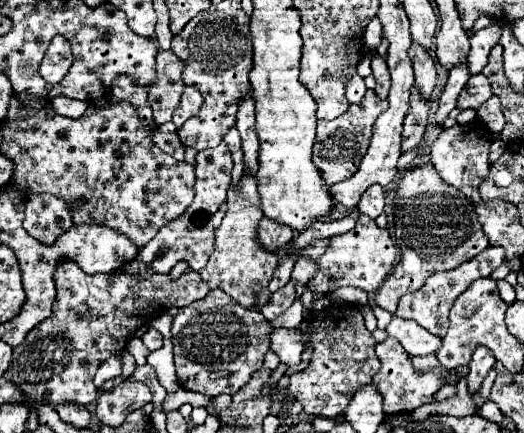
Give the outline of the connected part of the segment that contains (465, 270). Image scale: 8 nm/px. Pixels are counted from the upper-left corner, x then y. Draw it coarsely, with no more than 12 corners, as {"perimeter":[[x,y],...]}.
{"perimeter":[[488,247],[452,271],[434,273],[422,289],[400,297],[396,315],[436,337],[448,311],[472,281],[504,261]]}

